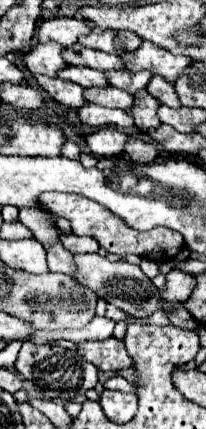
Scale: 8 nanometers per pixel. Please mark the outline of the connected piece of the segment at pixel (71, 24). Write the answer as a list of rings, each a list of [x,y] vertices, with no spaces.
[[[52,18],[44,20],[38,28],[38,40],[40,42],[58,42],[62,46],[76,44],[80,34],[88,34],[90,28],[84,24],[84,20],[78,18]]]

